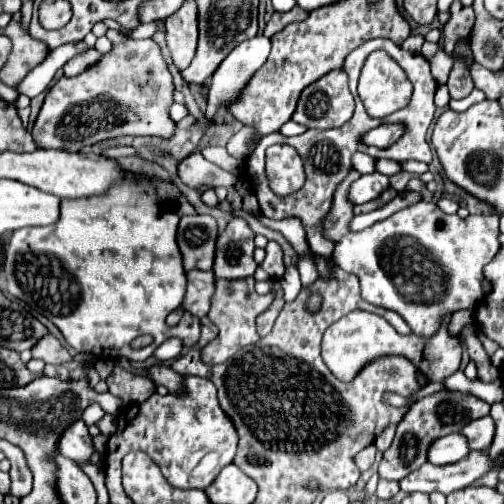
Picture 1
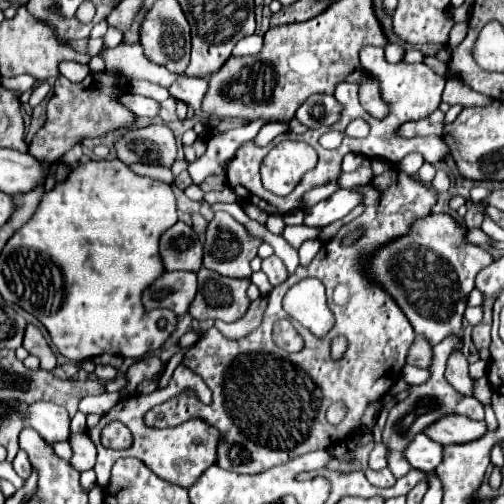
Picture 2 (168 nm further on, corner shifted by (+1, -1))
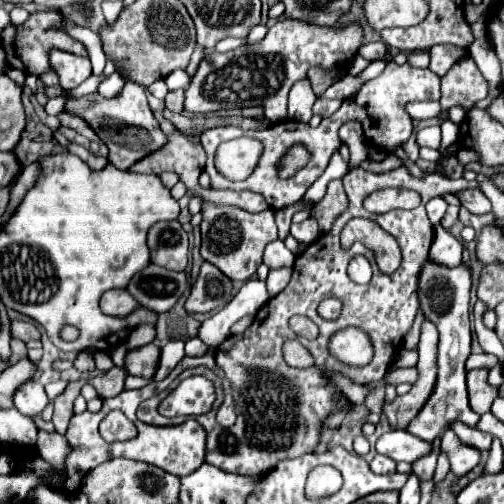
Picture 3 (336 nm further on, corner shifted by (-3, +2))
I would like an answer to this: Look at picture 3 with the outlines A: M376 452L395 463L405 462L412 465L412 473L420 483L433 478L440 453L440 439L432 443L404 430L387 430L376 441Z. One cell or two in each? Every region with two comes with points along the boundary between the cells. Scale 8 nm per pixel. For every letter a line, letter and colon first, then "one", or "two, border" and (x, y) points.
A: two, border (432, 442), (431, 452), (411, 464)

